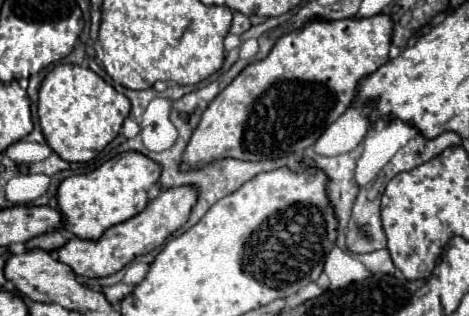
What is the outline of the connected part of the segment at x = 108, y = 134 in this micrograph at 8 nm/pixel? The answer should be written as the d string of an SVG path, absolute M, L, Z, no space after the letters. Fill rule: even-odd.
M61 63L55 69L47 73L47 77L41 83L39 89L39 123L41 131L47 139L47 145L63 159L69 163L85 163L95 159L95 153L103 151L119 133L123 121L129 117L131 105L125 95L115 91L105 79L101 79L97 73L91 69L85 69L81 65L71 65L71 63Z

